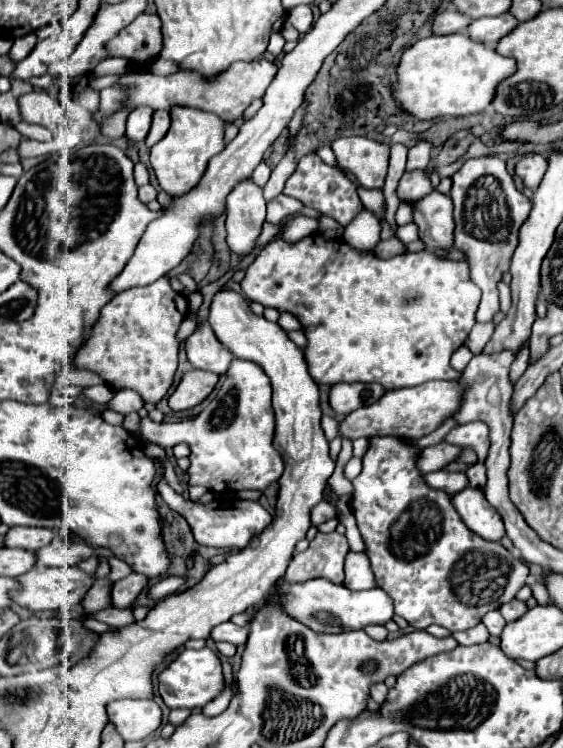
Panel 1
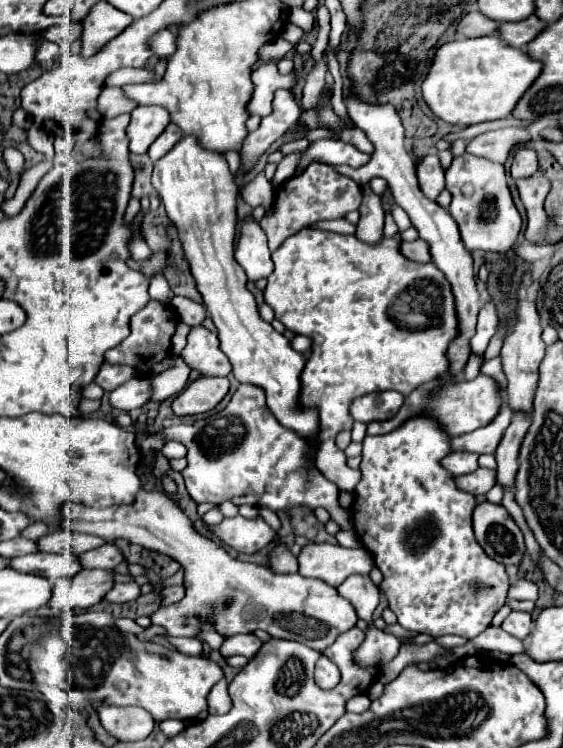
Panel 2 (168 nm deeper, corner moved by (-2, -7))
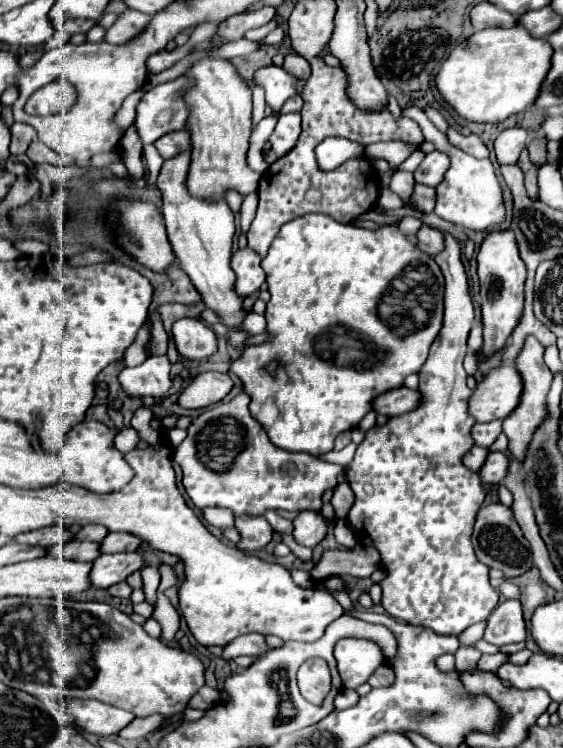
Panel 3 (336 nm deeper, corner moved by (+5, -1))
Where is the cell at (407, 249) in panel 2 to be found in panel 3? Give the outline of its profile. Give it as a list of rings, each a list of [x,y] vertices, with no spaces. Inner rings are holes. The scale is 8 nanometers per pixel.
[[[424,224],[418,232],[418,248],[430,256],[436,256],[444,250],[442,246],[444,246],[444,234],[440,230]]]

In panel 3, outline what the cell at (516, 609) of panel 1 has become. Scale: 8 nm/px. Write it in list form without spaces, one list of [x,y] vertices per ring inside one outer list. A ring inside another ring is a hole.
[[[506,600],[492,610],[486,620],[484,640],[496,646],[526,640],[526,626],[522,618],[520,600]]]

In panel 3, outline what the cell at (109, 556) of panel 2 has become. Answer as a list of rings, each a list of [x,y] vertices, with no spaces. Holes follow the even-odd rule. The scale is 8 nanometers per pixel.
[[[110,532],[102,540],[102,552],[114,554],[114,552],[136,552],[140,548],[142,540],[128,532]]]

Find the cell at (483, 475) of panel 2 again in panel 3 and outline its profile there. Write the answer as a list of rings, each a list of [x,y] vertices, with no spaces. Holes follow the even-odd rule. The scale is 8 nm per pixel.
[[[490,452],[486,458],[486,466],[482,466],[480,470],[480,478],[482,482],[488,484],[498,484],[504,480],[504,476],[508,474],[508,454],[506,452]]]

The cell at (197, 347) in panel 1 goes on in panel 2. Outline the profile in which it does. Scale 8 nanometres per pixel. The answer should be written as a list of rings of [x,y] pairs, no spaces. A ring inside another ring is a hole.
[[[203,326],[191,328],[187,336],[187,346],[181,354],[185,362],[191,368],[199,370],[203,376],[227,376],[231,372],[227,356],[219,350],[217,334]]]

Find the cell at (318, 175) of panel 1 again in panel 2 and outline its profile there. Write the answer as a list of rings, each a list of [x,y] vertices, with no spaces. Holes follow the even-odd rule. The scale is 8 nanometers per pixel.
[[[309,164],[301,176],[293,176],[279,186],[273,204],[275,214],[271,218],[263,218],[261,226],[267,232],[271,252],[275,252],[283,244],[283,240],[293,236],[301,228],[307,228],[317,220],[333,220],[337,216],[343,216],[345,212],[357,210],[359,204],[361,204],[361,188],[353,180],[333,172],[329,166]]]

